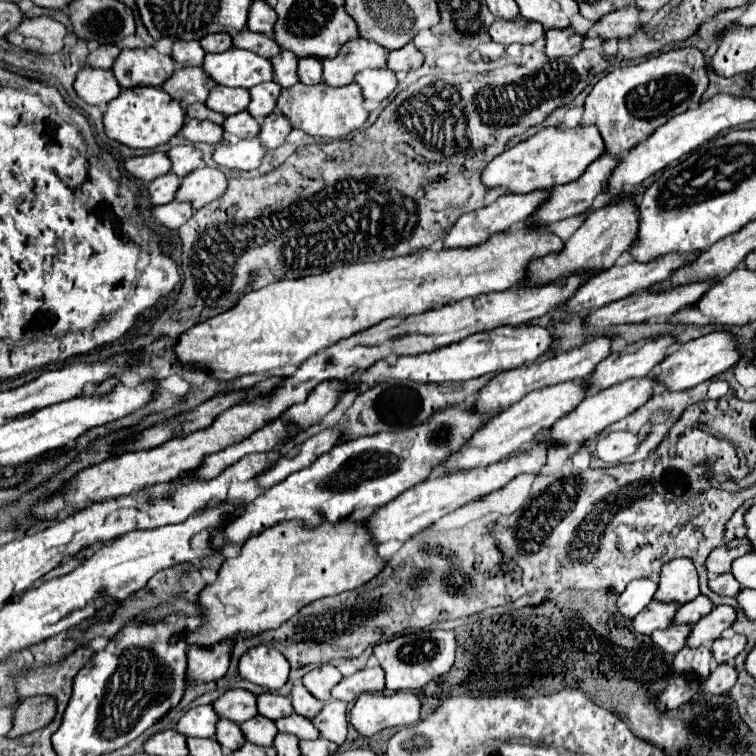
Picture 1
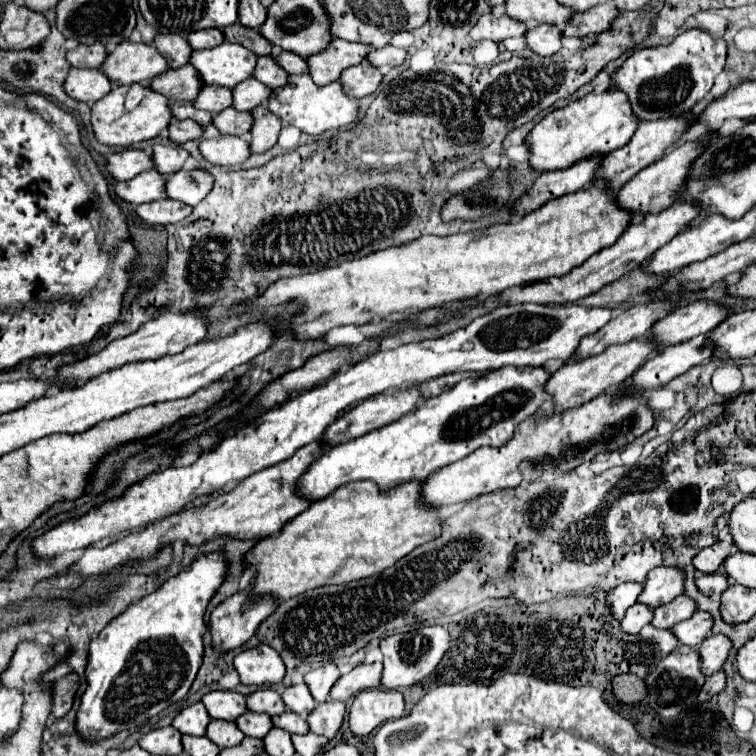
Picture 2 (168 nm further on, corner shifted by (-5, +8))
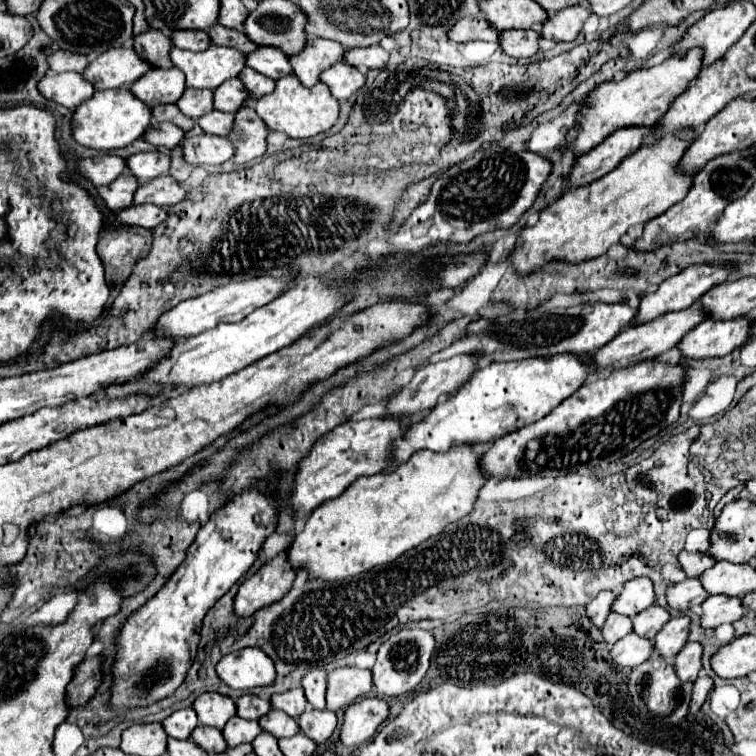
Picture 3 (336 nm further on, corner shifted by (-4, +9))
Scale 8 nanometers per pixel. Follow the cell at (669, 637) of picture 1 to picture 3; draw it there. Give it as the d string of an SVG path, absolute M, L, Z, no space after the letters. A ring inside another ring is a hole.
M637 633L625 635L621 641L617 641L611 649L611 657L617 665L623 667L637 667L643 661L647 661L655 653L653 639L639 637Z

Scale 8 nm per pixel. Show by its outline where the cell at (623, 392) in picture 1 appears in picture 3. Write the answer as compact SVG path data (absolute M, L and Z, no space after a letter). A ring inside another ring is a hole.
M733 319L733 321L703 321L695 329L691 329L679 343L677 349L683 357L689 359L707 359L707 357L723 357L731 353L735 347L741 347L749 339L749 319Z

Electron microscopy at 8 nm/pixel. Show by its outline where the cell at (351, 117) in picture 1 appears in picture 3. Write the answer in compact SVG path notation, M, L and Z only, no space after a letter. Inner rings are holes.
M285 75L277 79L275 91L255 101L257 115L265 121L271 131L283 131L293 139L309 139L323 131L329 131L339 119L339 101L331 95L325 83L305 87L297 75Z

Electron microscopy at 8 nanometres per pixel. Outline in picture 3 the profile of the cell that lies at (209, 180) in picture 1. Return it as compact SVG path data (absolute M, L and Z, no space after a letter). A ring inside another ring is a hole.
M161 175L157 179L151 179L149 183L141 185L135 193L133 203L153 203L159 207L171 207L175 203L181 203L185 199L187 191L179 185L179 181L171 175Z

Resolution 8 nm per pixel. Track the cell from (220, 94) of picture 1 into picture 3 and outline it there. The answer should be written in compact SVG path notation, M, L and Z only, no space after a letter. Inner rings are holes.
M185 89L185 93L181 95L181 99L177 101L177 107L193 117L195 121L207 113L211 113L213 107L213 91L205 91L205 89Z

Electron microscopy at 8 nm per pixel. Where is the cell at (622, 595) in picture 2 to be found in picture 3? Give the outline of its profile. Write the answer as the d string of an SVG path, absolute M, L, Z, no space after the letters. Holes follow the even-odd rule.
M601 591L589 605L587 605L587 615L591 617L591 621L601 627L605 623L605 619L611 613L611 605L613 601L619 597L619 593L615 591Z

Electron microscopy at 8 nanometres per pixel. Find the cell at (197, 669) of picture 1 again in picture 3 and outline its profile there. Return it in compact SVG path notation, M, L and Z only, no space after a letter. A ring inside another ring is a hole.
M279 553L271 563L265 563L253 577L239 585L233 615L251 617L261 607L277 603L293 585L297 571L289 567L287 555Z

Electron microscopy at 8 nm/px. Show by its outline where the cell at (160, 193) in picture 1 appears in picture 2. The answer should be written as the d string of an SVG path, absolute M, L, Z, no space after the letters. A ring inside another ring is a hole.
M154 170L140 172L128 182L118 182L116 184L116 196L128 204L144 204L144 202L154 202L158 198L164 198L164 178L162 174Z

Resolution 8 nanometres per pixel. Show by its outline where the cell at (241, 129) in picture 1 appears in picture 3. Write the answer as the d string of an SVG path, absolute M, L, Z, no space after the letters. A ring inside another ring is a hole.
M211 111L209 115L203 115L197 123L201 125L201 129L205 133L211 133L211 135L229 135L231 129L233 129L233 121L235 121L235 115L233 113L223 113L223 111Z

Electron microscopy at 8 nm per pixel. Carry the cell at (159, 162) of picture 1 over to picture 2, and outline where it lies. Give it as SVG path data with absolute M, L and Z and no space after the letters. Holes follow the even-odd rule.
M122 150L122 152L108 156L108 162L106 162L106 170L118 182L132 180L134 176L138 176L140 172L150 170L150 168L152 168L150 154L146 154L142 150Z

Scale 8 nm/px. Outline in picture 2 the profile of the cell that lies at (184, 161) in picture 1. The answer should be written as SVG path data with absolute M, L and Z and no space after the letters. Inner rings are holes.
M156 144L152 148L154 170L158 170L162 176L170 176L170 174L182 170L186 158L188 158L188 152L182 146L162 146L162 144Z

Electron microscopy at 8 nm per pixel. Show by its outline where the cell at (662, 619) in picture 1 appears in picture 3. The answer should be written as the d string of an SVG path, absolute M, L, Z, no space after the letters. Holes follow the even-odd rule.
M611 613L609 619L605 621L605 625L601 627L603 637L607 643L617 643L617 639L623 639L629 631L633 631L633 619L629 615L621 615L621 613Z

